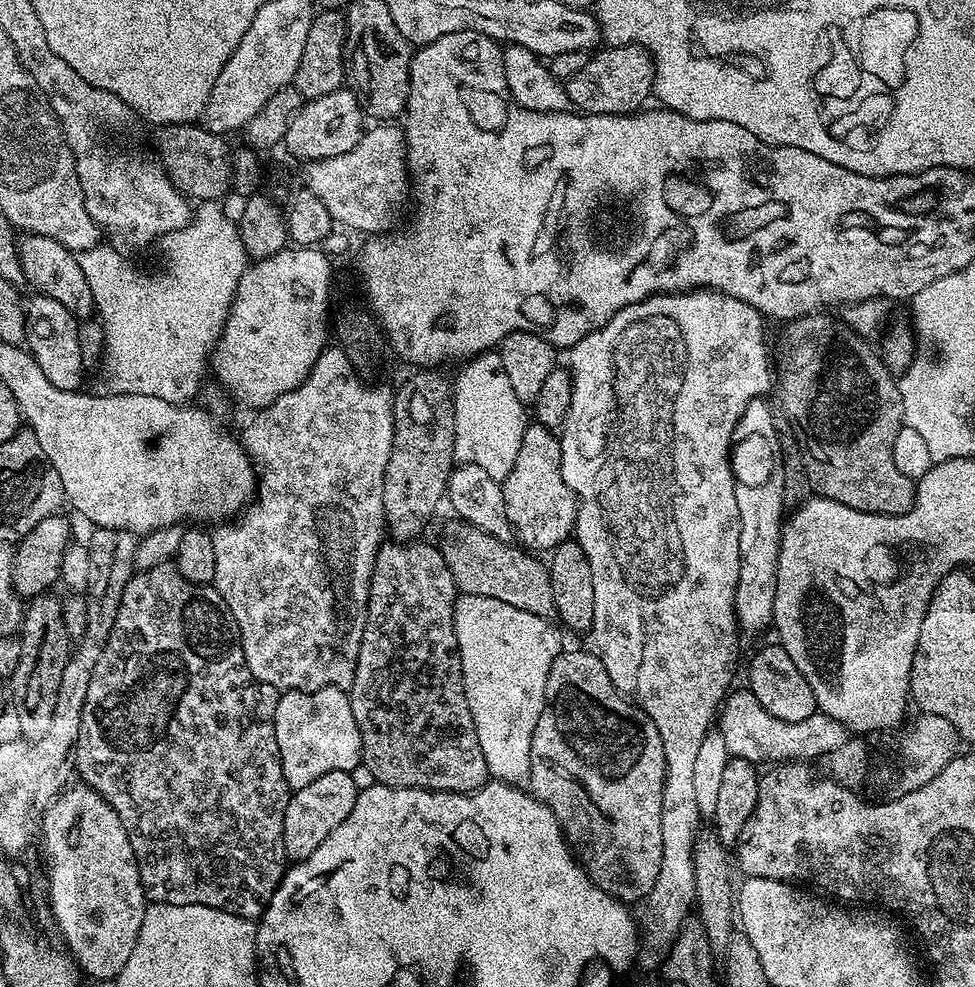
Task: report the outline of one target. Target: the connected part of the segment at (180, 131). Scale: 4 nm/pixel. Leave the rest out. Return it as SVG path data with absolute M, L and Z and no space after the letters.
M196 122L166 124L155 129L158 159L168 171L170 182L185 196L196 202L216 202L229 194L233 183L232 161L228 154L228 140L216 136Z

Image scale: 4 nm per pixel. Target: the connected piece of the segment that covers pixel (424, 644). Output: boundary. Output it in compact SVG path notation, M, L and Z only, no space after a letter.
M384 542L376 551L376 565L372 571L372 581L368 591L368 621L362 634L362 646L358 650L358 666L350 689L354 722L358 722L362 742L362 764L365 769L368 767L371 779L375 783L385 784L391 788L421 788L431 792L476 792L483 784L489 783L490 773L478 742L474 720L468 720L468 708L464 708L464 696L460 696L460 664L456 664L460 651L454 626L454 610L458 595L456 583L450 574L450 566L446 566L443 551L437 545L435 548L432 544L424 543Z

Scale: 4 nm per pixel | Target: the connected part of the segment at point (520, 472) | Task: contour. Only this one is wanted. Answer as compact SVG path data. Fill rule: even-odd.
M535 422L525 427L518 458L514 458L514 470L510 470L502 485L506 518L512 524L515 539L527 551L533 554L551 553L573 535L576 527L576 495L562 478L560 437L553 429L543 428Z

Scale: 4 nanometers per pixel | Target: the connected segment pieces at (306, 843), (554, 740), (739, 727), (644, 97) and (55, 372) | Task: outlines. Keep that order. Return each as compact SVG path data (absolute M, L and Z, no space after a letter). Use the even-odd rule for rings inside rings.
M334 770L330 774L322 774L322 778L314 778L310 786L302 786L289 795L284 815L284 855L289 861L310 858L310 854L326 842L329 834L350 818L358 791L356 778L353 773Z
M561 650L558 658L554 658L549 677L546 678L544 709L541 717L538 718L538 726L534 726L534 738L530 742L530 770L526 777L526 784L532 795L552 811L554 818L560 823L560 830L568 841L568 847L572 849L575 859L587 872L589 878L602 891L608 892L614 899L628 906L632 906L635 900L643 901L652 893L658 878L658 870L662 866L662 794L665 778L666 758L662 750L662 738L658 738L658 728L654 726L654 722L650 722L643 708L629 702L624 693L617 690L614 682L610 682L610 674L606 674L606 666L602 666L599 655L595 651Z
M743 691L732 701L729 699L728 712L721 711L718 716L718 731L722 738L726 738L729 757L757 766L764 763L772 766L777 762L813 762L819 756L820 759L826 758L850 739L844 724L822 711L810 714L810 718L802 718L802 722L782 722L782 718L774 718L774 714L767 712L752 691Z
M617 44L601 47L595 54L589 55L586 66L568 79L564 89L569 103L581 113L589 116L626 116L649 103L648 96L650 100L655 82L656 63L652 61L652 55L639 44Z
M39 294L31 297L33 300L26 304L26 311L22 316L22 329L28 335L27 351L31 352L34 362L42 366L42 374L58 386L58 390L77 391L86 375L82 362L81 347L78 346L77 317L62 302L54 302L54 298Z

